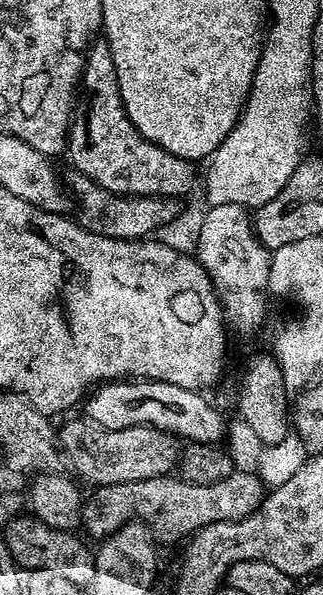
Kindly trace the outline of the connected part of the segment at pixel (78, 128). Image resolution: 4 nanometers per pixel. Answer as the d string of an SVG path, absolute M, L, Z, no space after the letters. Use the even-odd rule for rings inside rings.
M94 40L84 54L85 94L80 94L68 128L67 156L73 160L72 168L101 189L122 197L184 198L184 193L192 191L193 180L199 177L198 170L197 173L193 170L194 162L184 161L177 154L151 144L133 128L125 116L116 83L117 68L108 41Z

